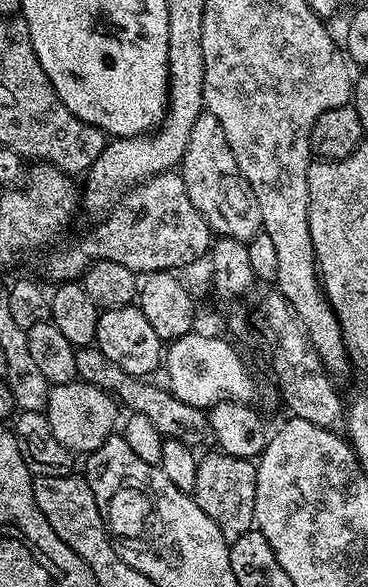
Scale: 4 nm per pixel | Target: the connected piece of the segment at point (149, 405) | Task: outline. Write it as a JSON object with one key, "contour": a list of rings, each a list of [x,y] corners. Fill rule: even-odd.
{"contour":[[[96,344],[82,345],[77,349],[75,371],[78,378],[87,382],[88,385],[94,385],[112,393],[124,408],[126,405],[129,413],[147,415],[151,419],[151,423],[155,423],[155,427],[161,432],[162,437],[181,440],[192,447],[198,447],[205,440],[207,442],[210,440],[211,434],[206,410],[196,409],[183,403],[175,394],[170,393],[168,388],[161,386],[160,389],[159,386],[152,385],[152,380],[129,377],[116,363],[111,363],[111,359],[107,359],[107,355],[103,355],[103,351],[99,351]]]}

